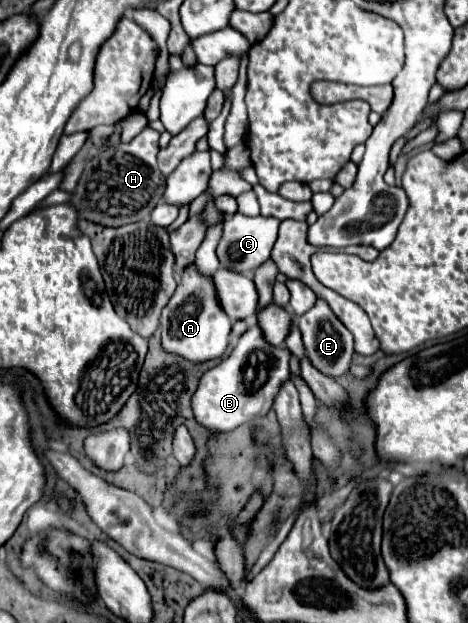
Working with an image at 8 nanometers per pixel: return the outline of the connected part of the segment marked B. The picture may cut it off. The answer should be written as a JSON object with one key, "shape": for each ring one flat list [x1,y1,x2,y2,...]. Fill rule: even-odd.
{"shape":[[252,324,240,336,232,354,200,378,198,388,192,396,196,422,208,430,230,432,242,424,252,422,258,416,266,416,272,408,272,400,280,384,290,378,288,360,290,352,286,348,272,348,270,344,266,344,260,328]]}

